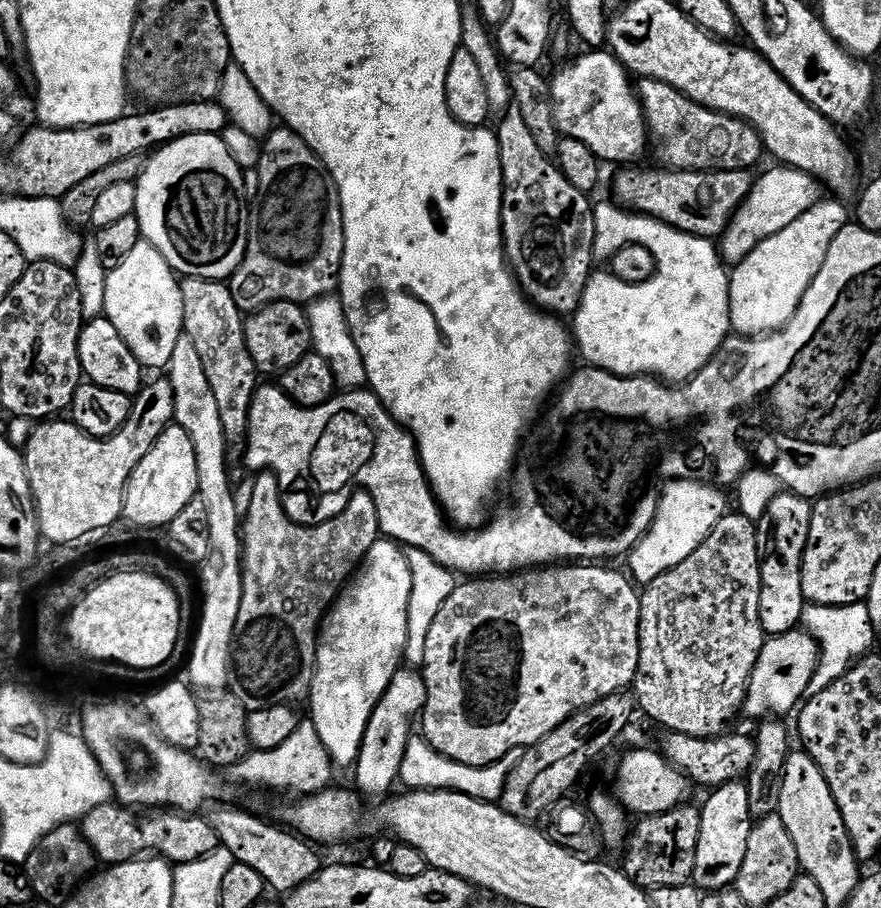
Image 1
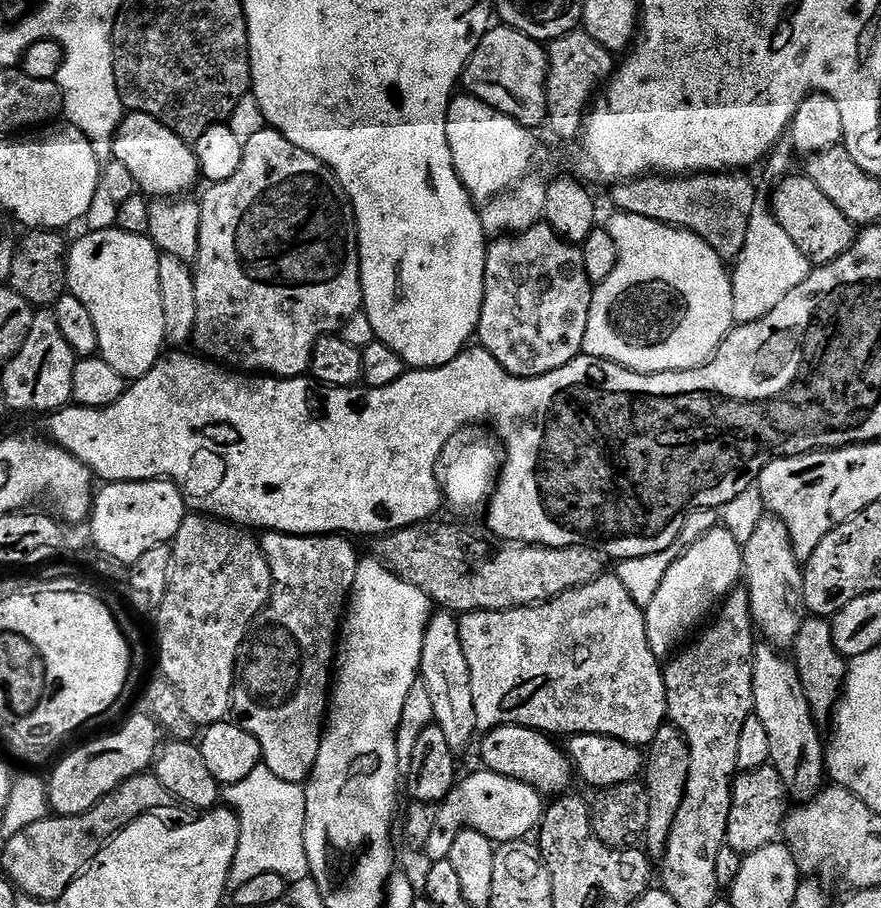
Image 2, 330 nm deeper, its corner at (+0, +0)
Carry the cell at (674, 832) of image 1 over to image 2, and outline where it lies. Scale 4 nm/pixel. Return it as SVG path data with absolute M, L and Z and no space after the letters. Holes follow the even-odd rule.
M666 722L658 730L658 734L654 734L652 743L646 752L646 763L642 773L642 783L647 788L650 798L650 818L646 822L646 830L642 837L643 847L649 857L663 857L668 848L670 830L674 826L678 806L682 806L689 774L690 750L686 738L671 722Z

